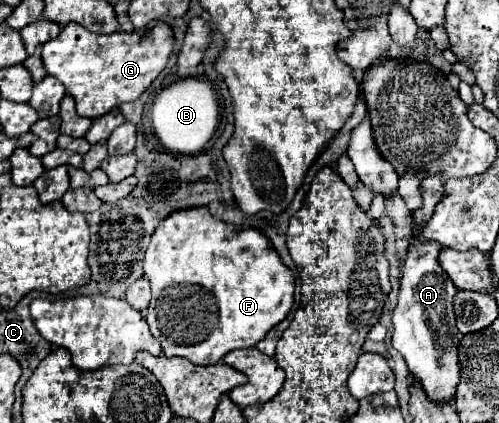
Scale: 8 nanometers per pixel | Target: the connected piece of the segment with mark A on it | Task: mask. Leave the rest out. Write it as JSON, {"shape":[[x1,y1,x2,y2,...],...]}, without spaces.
{"shape":[[410,243,400,279,398,305,392,313,392,347,402,353,410,375,420,383,426,397,436,405,454,403,456,387,460,383,460,335,456,331,454,319,456,287,438,263,440,251,440,243]]}

